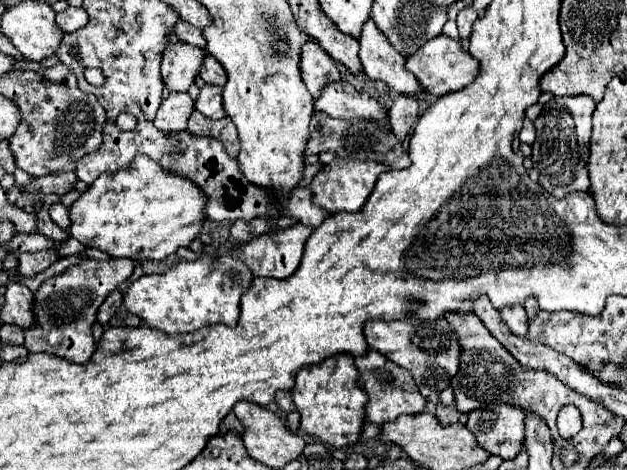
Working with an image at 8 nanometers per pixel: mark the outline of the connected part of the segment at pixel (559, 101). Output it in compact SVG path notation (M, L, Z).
M585 95L577 97L553 97L543 105L541 115L535 121L537 139L533 143L533 167L539 173L539 185L553 195L563 199L573 191L587 191L587 155L591 139L591 115L595 111L595 101Z

